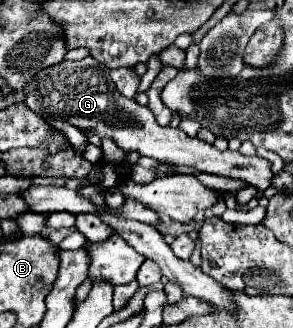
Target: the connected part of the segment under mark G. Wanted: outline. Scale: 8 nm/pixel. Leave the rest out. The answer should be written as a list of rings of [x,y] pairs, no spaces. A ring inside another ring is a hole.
[[[86,56],[78,62],[62,60],[58,66],[50,66],[34,76],[34,82],[26,86],[26,102],[30,110],[34,110],[40,118],[58,118],[76,126],[78,130],[88,130],[98,134],[100,138],[112,138],[124,152],[140,152],[142,156],[172,162],[178,166],[194,166],[206,174],[218,174],[242,180],[258,190],[266,190],[272,184],[270,162],[258,156],[244,156],[240,152],[220,152],[212,144],[202,142],[198,138],[190,138],[180,128],[160,126],[150,112],[150,108],[140,106],[136,100],[122,98],[110,80],[110,70],[102,66],[102,62]],[[120,106],[122,106],[122,122],[120,122]]]

